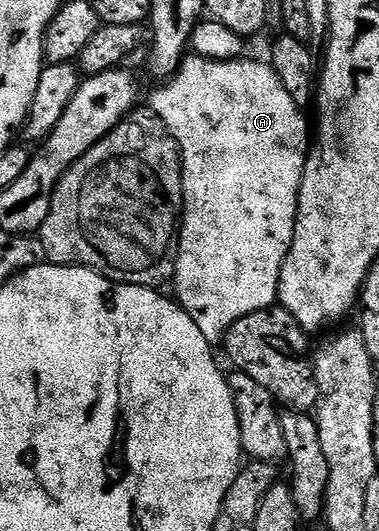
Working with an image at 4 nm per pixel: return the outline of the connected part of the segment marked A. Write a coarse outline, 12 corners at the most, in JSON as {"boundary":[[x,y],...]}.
{"boundary":[[185,55],[175,299],[216,346],[277,303],[310,120],[271,63]]}

